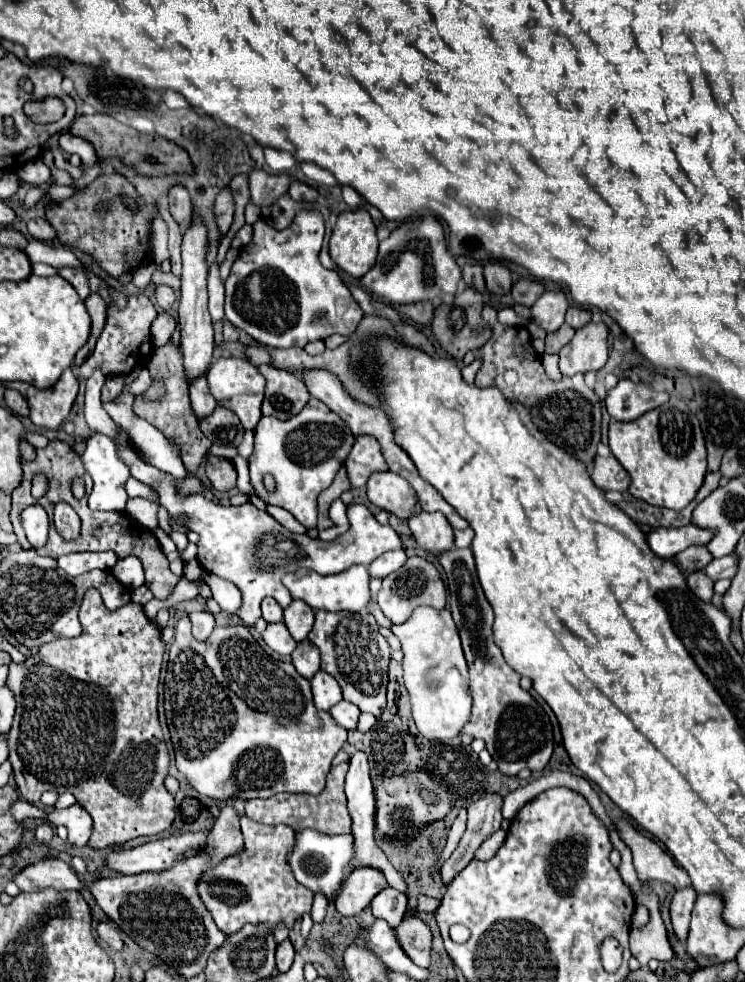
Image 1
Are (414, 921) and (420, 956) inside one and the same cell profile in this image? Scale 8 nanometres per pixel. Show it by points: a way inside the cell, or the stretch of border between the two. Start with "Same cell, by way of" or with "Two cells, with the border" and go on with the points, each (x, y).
Same cell, by way of (406, 945)

